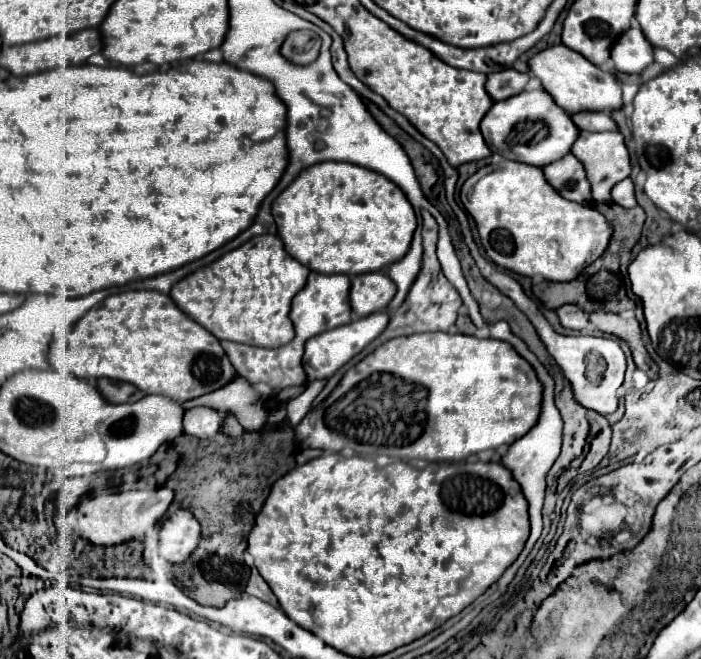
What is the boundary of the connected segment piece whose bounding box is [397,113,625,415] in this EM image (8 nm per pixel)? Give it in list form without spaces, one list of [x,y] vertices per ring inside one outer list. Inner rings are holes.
[[[397,113],[397,125],[399,125],[403,131],[407,131],[415,141],[419,141],[423,147],[427,147],[427,149],[439,159],[445,177],[451,179],[451,183],[445,183],[445,195],[447,195],[447,201],[449,201],[449,205],[451,205],[451,209],[453,209],[457,221],[459,221],[463,241],[465,241],[465,245],[469,247],[471,257],[475,259],[475,263],[477,263],[481,275],[483,275],[491,285],[495,285],[503,295],[507,295],[507,297],[517,305],[517,309],[521,309],[521,311],[529,317],[529,321],[533,323],[533,327],[535,327],[539,339],[543,341],[547,353],[555,359],[555,363],[561,367],[563,375],[569,379],[571,389],[573,389],[573,395],[581,401],[581,405],[583,405],[585,409],[597,411],[597,413],[601,413],[601,415],[613,413],[613,411],[617,409],[617,403],[619,403],[617,389],[621,387],[621,383],[623,383],[623,373],[625,373],[625,355],[623,355],[619,343],[617,343],[617,341],[611,341],[611,339],[605,339],[605,337],[583,337],[583,335],[579,335],[579,337],[565,337],[565,335],[559,335],[559,333],[553,331],[553,327],[551,327],[551,325],[547,323],[547,319],[541,315],[541,311],[537,309],[537,305],[523,293],[521,285],[519,285],[511,275],[507,275],[507,273],[503,273],[503,271],[497,271],[495,265],[491,265],[491,263],[479,253],[479,249],[477,249],[477,245],[475,245],[475,241],[473,241],[473,237],[471,237],[471,229],[469,229],[469,223],[467,223],[467,213],[457,205],[457,201],[455,201],[455,197],[453,197],[453,193],[455,193],[455,183],[457,183],[457,169],[451,167],[451,165],[447,163],[445,155],[441,153],[441,149],[439,149],[435,143],[431,143],[429,139],[425,139],[411,123],[401,123],[401,119],[403,119],[403,115]],[[587,359],[591,359],[591,367],[587,365]]]

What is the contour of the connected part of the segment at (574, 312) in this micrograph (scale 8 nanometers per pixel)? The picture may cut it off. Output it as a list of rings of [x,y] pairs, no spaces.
[[[563,305],[557,309],[557,317],[561,321],[563,327],[573,329],[573,331],[581,331],[587,327],[587,315],[577,307],[577,305]]]

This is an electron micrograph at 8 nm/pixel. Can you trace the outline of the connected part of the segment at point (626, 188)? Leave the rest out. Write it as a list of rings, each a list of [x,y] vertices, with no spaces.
[[[625,179],[625,181],[617,183],[617,185],[613,187],[613,191],[611,191],[611,197],[613,197],[613,201],[615,201],[617,205],[627,207],[627,209],[637,205],[635,193],[633,193],[633,181],[631,181],[631,179]]]

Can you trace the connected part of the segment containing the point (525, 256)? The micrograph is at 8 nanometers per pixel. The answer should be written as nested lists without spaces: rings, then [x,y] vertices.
[[[501,159],[487,175],[483,175],[473,185],[471,195],[463,185],[461,203],[477,225],[479,239],[487,257],[499,267],[505,267],[525,277],[543,277],[547,281],[573,281],[585,265],[593,263],[605,251],[611,239],[611,227],[601,213],[591,207],[561,199],[561,195],[545,181],[539,167],[517,161]]]

